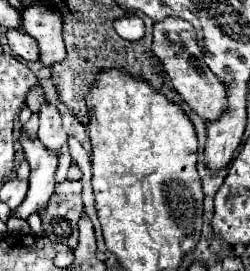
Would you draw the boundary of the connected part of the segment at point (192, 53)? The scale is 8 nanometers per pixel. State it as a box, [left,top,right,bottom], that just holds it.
[152,17,228,123]

